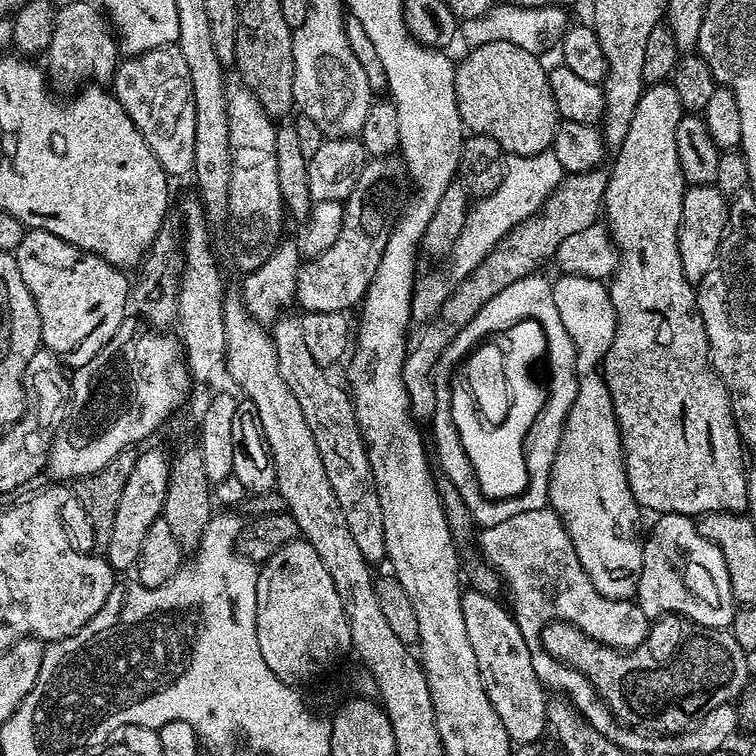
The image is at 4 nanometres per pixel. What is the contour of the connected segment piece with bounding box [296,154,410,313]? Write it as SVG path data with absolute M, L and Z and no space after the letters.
M399 155L377 156L365 163L360 170L360 175L356 178L354 190L348 195L344 209L344 224L340 227L334 246L330 246L330 250L326 250L321 256L309 259L296 273L296 300L301 304L304 312L347 313L348 308L355 309L363 301L370 282L378 270L378 262L382 262L386 242L392 233L392 225L409 192L408 168Z

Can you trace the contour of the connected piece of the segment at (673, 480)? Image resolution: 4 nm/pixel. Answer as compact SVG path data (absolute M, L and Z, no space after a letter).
M672 83L647 85L640 96L638 106L634 106L634 118L630 118L630 130L626 130L626 138L614 152L616 161L613 162L612 168L610 167L608 172L608 185L606 186L602 212L606 217L606 227L612 233L612 240L616 244L616 251L620 253L620 264L610 277L610 291L616 311L616 333L614 334L614 342L610 344L610 350L604 355L602 371L604 381L614 402L614 414L620 427L620 441L624 451L624 469L637 504L641 509L648 511L649 508L652 514L673 512L679 516L699 518L710 512L743 513L747 509L746 478L744 477L746 449L736 429L728 391L712 364L712 353L708 350L708 339L706 338L706 326L700 317L700 307L696 305L697 289L686 278L686 274L682 270L682 258L678 254L678 230L682 222L682 202L684 201L686 181L680 165L676 131L678 130L678 122L684 115L686 113L682 102L678 100L678 90L674 90Z

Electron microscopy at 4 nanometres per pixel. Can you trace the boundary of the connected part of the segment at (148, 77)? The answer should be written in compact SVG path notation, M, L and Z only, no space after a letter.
M169 46L121 59L114 77L116 101L138 126L146 146L158 158L169 177L189 175L194 166L194 90L190 70L179 48Z

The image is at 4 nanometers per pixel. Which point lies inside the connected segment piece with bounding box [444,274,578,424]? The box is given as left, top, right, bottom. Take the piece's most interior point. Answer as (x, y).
(531, 298)

